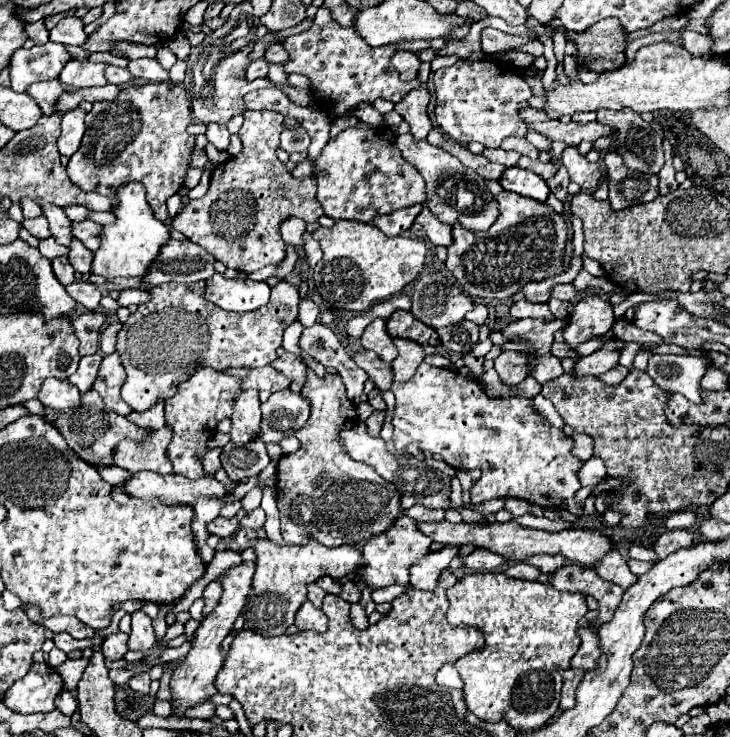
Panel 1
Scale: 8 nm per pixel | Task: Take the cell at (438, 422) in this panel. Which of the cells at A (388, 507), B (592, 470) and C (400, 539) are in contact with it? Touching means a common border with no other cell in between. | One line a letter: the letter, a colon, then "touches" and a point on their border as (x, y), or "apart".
A: apart
B: touches (578, 472)
C: apart

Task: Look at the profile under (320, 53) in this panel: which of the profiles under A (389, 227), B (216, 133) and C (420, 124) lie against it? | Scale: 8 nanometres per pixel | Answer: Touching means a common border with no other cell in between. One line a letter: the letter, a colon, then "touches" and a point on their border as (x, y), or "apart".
A: apart
B: apart
C: touches (409, 91)

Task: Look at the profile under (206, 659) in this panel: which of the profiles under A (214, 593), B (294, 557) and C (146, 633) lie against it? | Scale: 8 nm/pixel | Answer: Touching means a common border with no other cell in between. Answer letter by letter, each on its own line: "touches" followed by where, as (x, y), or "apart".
A: touches (218, 600)
B: touches (251, 587)
C: apart

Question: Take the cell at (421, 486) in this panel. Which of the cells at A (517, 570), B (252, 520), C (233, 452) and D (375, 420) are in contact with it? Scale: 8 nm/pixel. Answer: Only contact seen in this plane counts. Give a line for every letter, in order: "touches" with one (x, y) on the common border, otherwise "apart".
A: apart
B: apart
C: apart
D: touches (367, 430)

